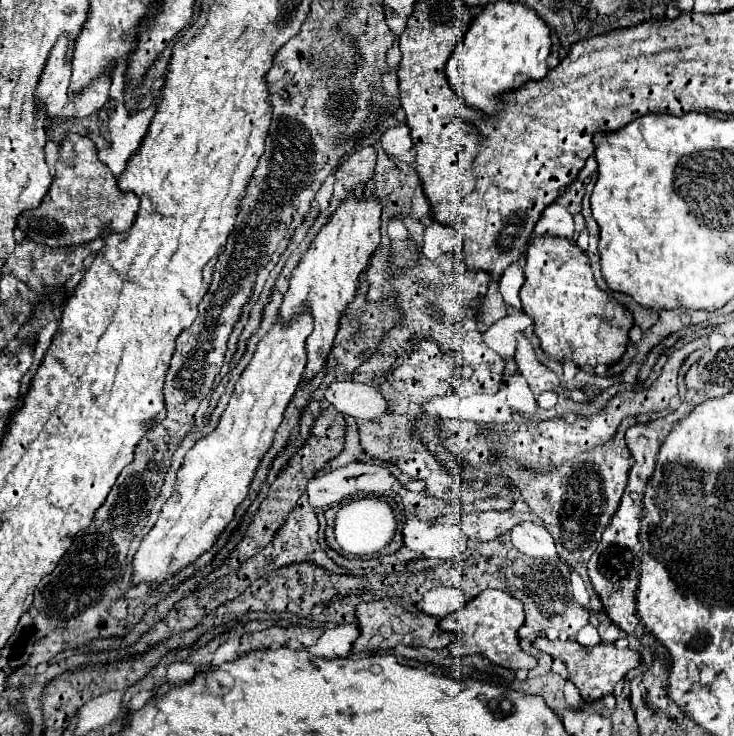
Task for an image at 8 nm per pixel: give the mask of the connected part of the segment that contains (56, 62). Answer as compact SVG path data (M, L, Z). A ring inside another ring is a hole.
M62 34L58 38L58 42L54 44L52 52L50 52L50 58L48 58L48 64L42 72L42 78L40 78L40 84L36 86L36 98L38 98L38 104L44 106L46 110L46 116L50 120L68 120L68 118L86 118L94 112L98 112L106 102L108 102L108 90L110 90L110 78L98 78L94 80L90 86L88 86L88 92L84 94L78 94L78 96L70 96L68 94L68 84L70 84L70 64L66 66L64 58L66 58L66 44L68 44L68 38L66 34Z

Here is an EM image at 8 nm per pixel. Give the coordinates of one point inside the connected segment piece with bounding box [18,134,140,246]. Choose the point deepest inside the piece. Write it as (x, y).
(84, 201)

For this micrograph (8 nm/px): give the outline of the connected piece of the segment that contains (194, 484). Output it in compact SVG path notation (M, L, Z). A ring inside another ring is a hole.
M308 314L296 316L292 324L282 324L282 320L278 318L272 330L268 332L268 336L258 344L252 362L248 364L248 368L236 382L234 394L220 418L220 424L216 426L214 432L200 438L194 444L194 448L186 454L184 464L178 470L172 496L164 502L154 528L142 538L140 548L132 560L134 586L146 584L150 590L156 590L158 586L164 584L164 580L178 574L182 568L190 566L204 552L208 552L218 540L218 536L222 534L222 530L230 524L230 520L234 518L236 506L248 496L248 488L260 466L260 460L272 446L274 434L282 422L282 414L302 380L304 366L306 366L306 338L310 336L310 332L312 332L312 318Z

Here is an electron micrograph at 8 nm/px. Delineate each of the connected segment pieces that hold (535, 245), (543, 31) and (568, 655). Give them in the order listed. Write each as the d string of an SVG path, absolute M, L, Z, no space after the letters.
M534 238L526 250L524 276L526 282L520 288L522 310L532 318L534 334L550 360L572 360L578 368L586 368L598 364L612 366L624 356L628 332L634 324L632 314L606 292L598 290L588 256L572 240Z
M512 2L488 4L476 14L462 44L446 62L446 78L460 102L492 118L502 112L500 94L512 92L530 80L546 78L550 46L550 28L532 8Z
M536 638L534 648L548 652L552 658L562 660L568 666L568 678L574 682L574 686L580 690L580 696L584 702L596 702L608 694L612 694L616 682L620 682L632 668L640 664L640 654L630 648L616 648L614 644L596 644L594 648L584 648L574 640L548 640L548 638Z

